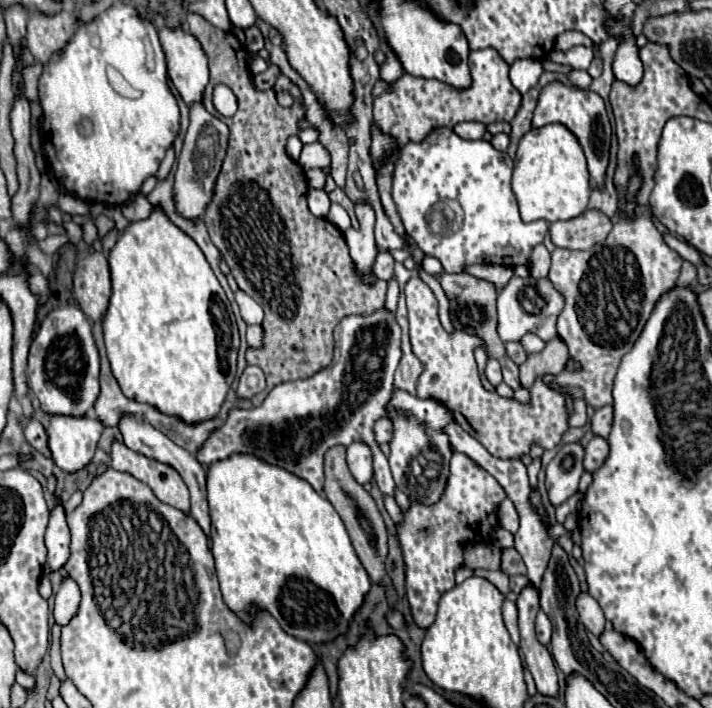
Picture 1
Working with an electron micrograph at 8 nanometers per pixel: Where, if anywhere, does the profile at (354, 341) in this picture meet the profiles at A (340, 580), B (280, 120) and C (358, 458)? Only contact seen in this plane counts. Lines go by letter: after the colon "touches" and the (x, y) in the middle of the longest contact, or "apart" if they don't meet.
A: touches (272, 464)
B: touches (325, 366)
C: touches (371, 451)

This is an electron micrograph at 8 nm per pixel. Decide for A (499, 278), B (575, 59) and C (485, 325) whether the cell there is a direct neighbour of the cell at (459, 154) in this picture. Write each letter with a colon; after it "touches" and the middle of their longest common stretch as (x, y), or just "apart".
A: touches (488, 264)
B: apart
C: touches (454, 273)

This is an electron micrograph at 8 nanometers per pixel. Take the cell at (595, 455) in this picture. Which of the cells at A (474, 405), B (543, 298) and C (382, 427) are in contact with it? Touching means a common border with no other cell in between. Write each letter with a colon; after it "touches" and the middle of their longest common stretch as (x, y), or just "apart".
A: apart
B: apart
C: apart

